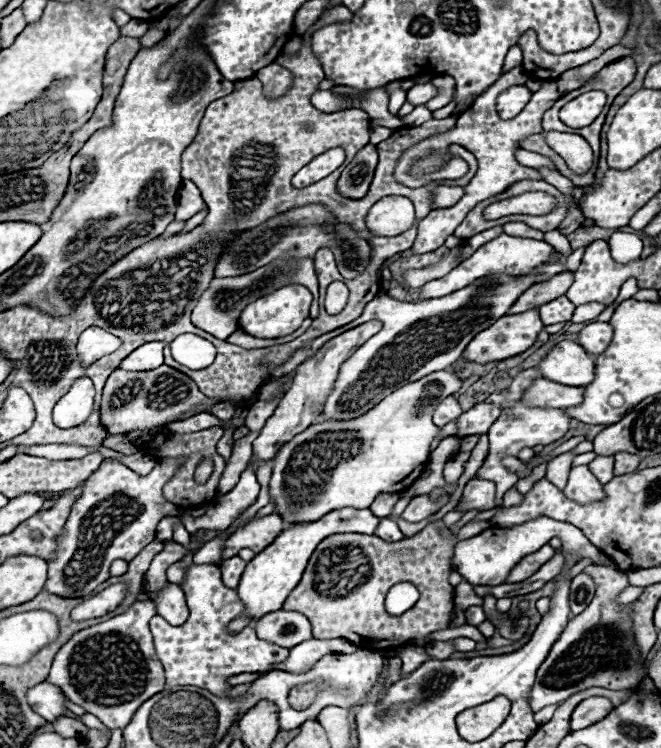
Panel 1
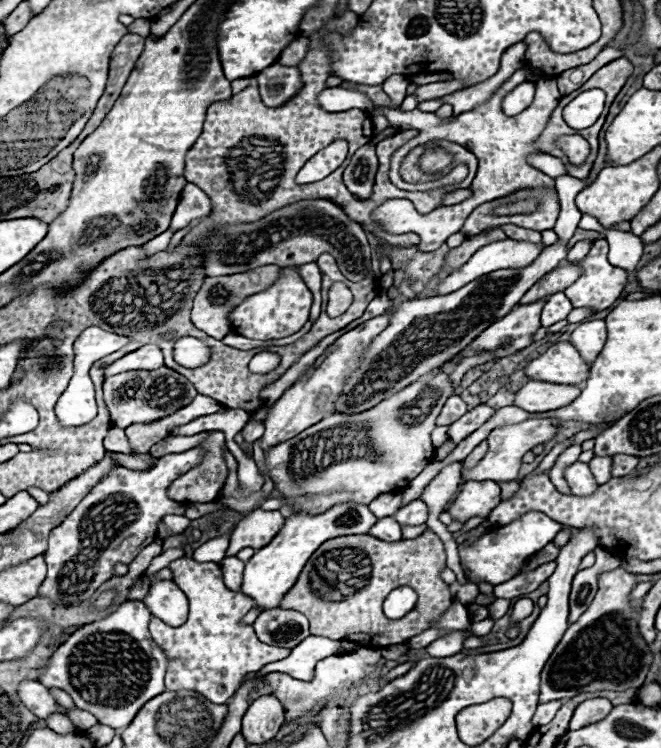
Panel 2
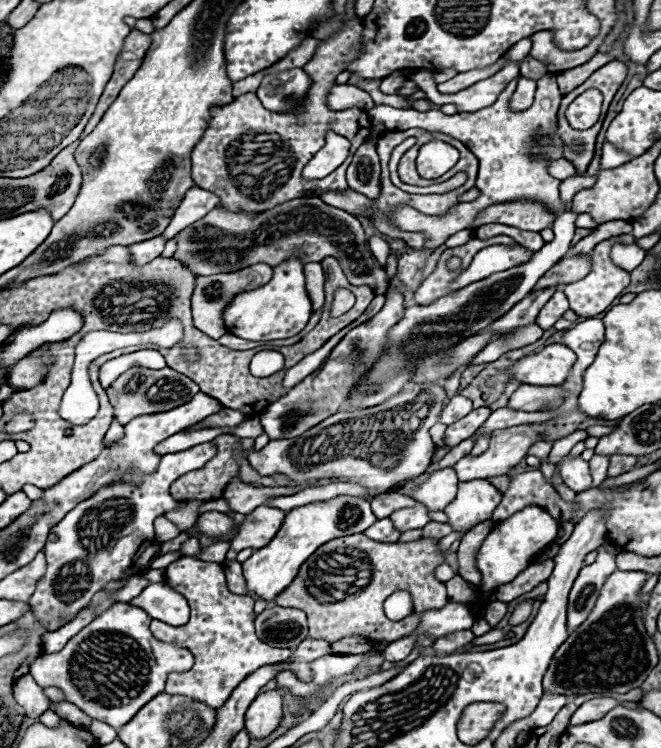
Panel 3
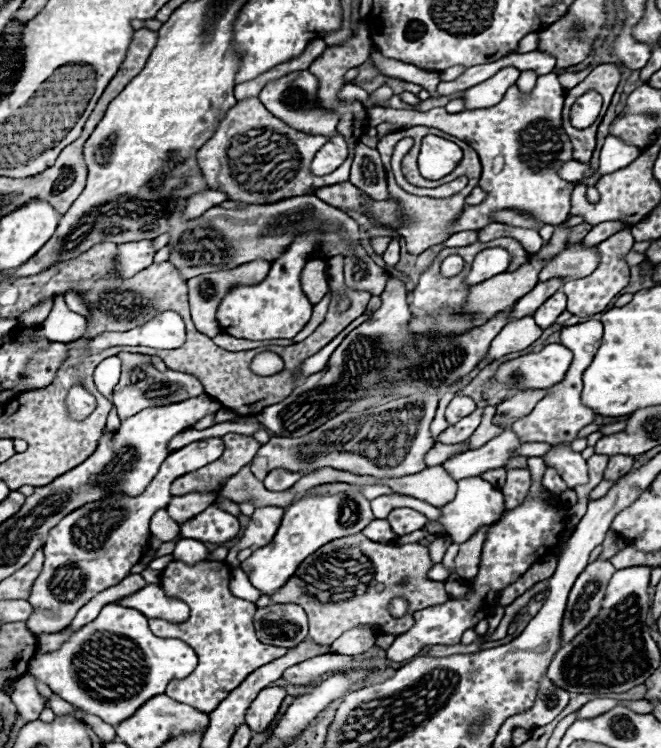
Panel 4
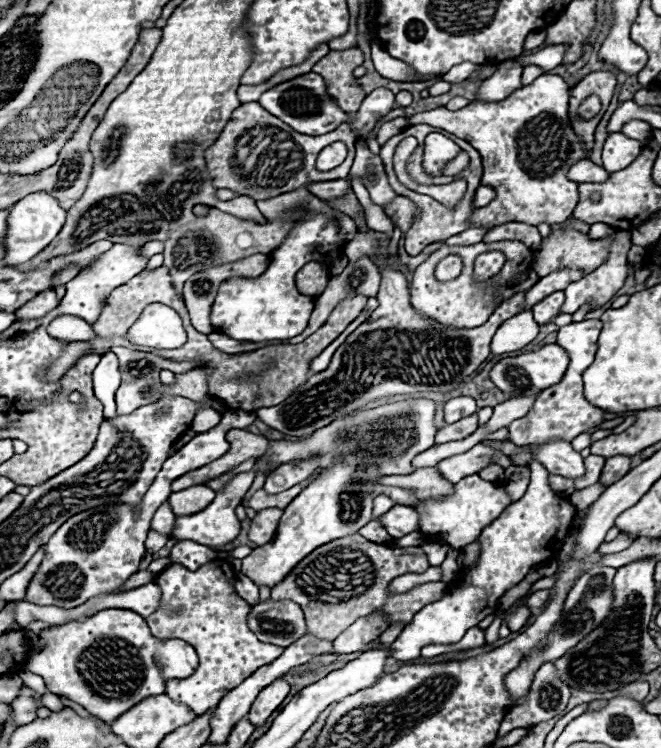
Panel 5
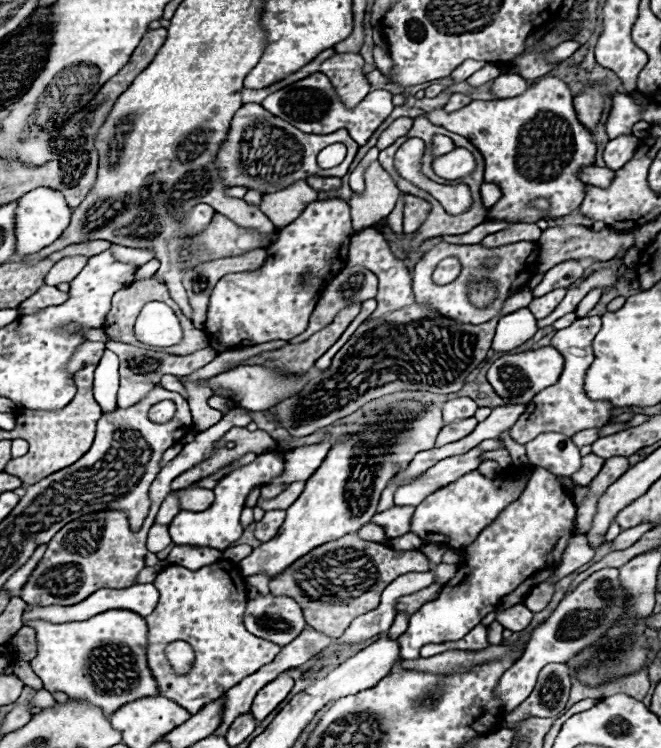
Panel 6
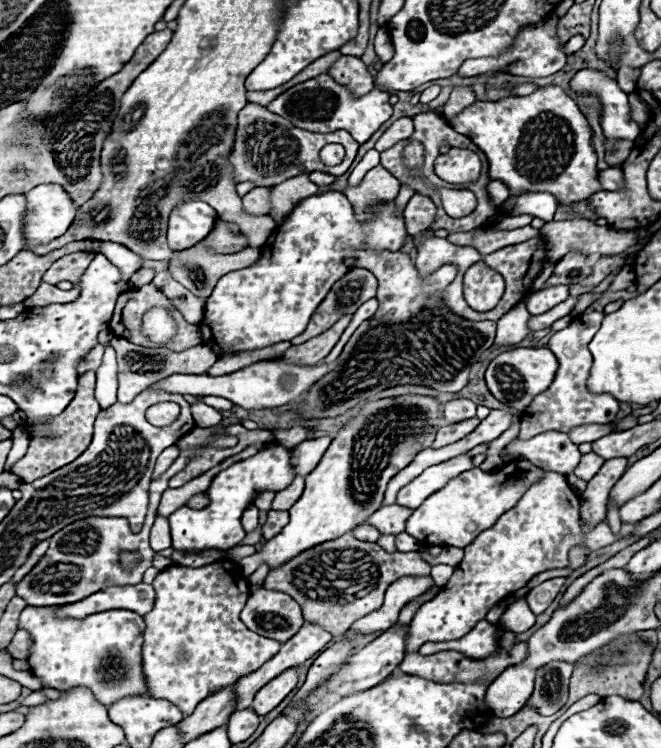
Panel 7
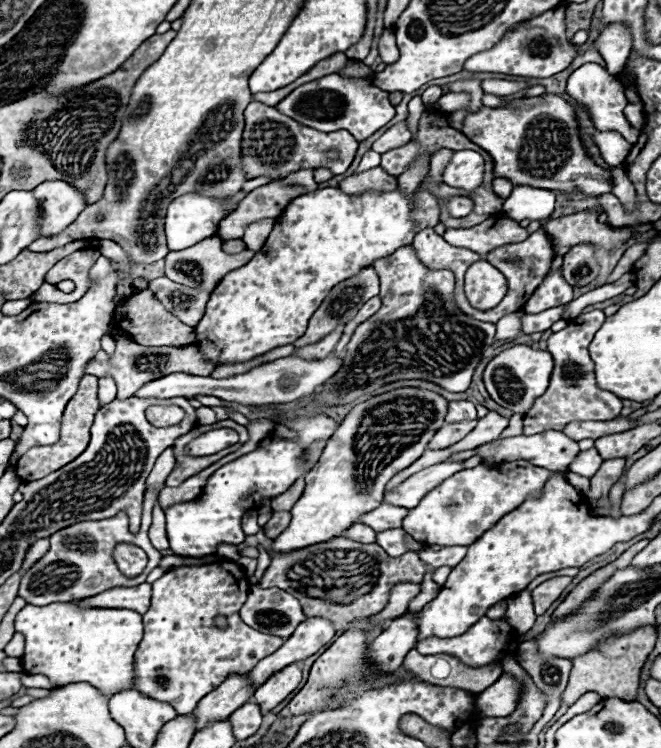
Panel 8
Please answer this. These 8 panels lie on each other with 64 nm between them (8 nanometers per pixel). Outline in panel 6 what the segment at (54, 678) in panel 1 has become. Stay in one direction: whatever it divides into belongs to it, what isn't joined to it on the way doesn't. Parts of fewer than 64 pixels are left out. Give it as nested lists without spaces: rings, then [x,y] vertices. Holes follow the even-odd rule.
[[[106,610],[100,612],[88,620],[82,622],[64,622],[64,624],[50,624],[44,620],[32,620],[26,626],[36,630],[38,638],[38,654],[30,660],[30,668],[42,678],[44,688],[48,692],[64,692],[70,698],[84,700],[96,708],[102,708],[104,716],[110,718],[110,712],[116,708],[122,708],[124,704],[146,698],[146,696],[158,696],[158,684],[152,676],[152,670],[148,668],[148,628],[146,620],[142,616],[136,616],[136,612],[130,610]],[[172,642],[166,648],[166,658],[170,660],[170,666],[176,674],[186,674],[192,668],[192,660],[194,660],[194,652],[192,646],[188,642]]]

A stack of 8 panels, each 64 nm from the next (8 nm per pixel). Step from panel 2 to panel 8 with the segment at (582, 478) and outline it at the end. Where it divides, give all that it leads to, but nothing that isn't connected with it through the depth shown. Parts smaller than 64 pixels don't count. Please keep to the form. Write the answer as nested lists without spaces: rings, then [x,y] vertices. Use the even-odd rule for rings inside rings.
[[[546,430],[546,432],[540,432],[540,434],[534,434],[534,436],[512,436],[512,438],[506,438],[502,440],[500,444],[498,442],[490,442],[490,444],[484,444],[478,448],[478,456],[482,456],[482,460],[494,460],[496,464],[502,464],[502,462],[514,462],[514,460],[530,460],[534,466],[540,466],[540,468],[546,468],[550,472],[568,472],[572,460],[578,456],[580,448],[578,448],[578,442],[570,440],[568,436],[564,436],[564,432],[558,432],[558,430]]]

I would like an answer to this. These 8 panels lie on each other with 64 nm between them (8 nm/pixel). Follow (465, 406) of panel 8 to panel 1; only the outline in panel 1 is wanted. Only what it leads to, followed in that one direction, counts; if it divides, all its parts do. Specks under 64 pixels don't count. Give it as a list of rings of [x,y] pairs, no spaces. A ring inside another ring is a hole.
[[[448,396],[448,398],[444,398],[444,400],[436,406],[436,410],[434,410],[434,424],[436,424],[436,426],[444,426],[444,424],[448,424],[450,420],[458,418],[460,414],[462,414],[462,408],[460,408],[458,400],[456,400],[454,396]]]

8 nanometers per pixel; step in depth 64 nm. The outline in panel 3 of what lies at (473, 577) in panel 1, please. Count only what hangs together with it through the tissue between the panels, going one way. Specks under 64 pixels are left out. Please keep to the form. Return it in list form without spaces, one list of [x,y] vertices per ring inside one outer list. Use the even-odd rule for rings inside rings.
[[[528,506],[520,512],[516,512],[506,522],[500,522],[494,526],[494,530],[484,538],[480,550],[476,552],[476,568],[482,574],[482,594],[494,592],[498,586],[512,582],[524,568],[530,566],[532,558],[546,548],[550,542],[554,542],[558,534],[558,520],[554,520],[548,512],[544,512],[538,506]]]

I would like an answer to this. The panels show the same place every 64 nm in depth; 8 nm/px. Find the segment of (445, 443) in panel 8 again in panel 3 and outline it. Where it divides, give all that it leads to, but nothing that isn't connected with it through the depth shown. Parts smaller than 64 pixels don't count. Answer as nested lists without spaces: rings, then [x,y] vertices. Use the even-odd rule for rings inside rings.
[[[482,406],[482,408],[476,408],[476,410],[472,410],[468,416],[464,416],[462,420],[458,420],[458,422],[454,422],[454,424],[450,424],[448,426],[448,430],[446,430],[446,434],[444,434],[444,442],[446,442],[446,446],[458,446],[462,440],[466,440],[466,438],[470,438],[484,422],[486,422],[486,418],[490,416],[490,408],[488,406]]]

